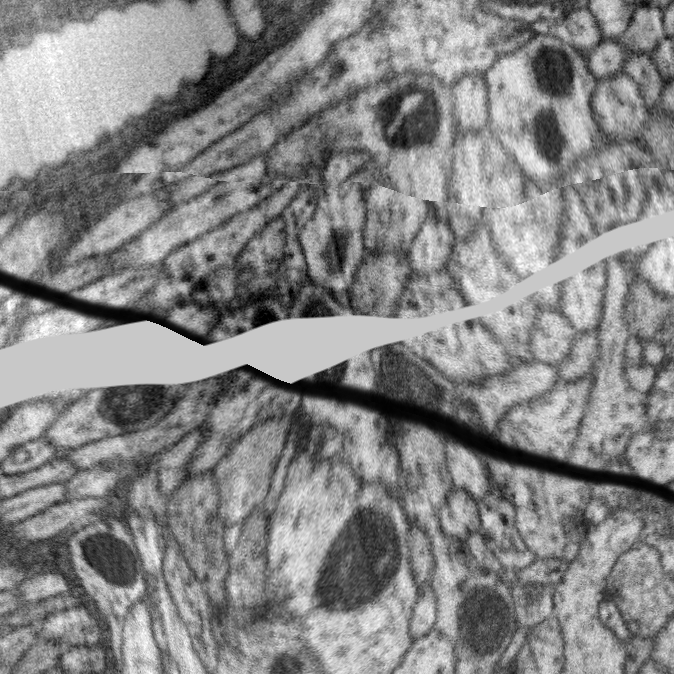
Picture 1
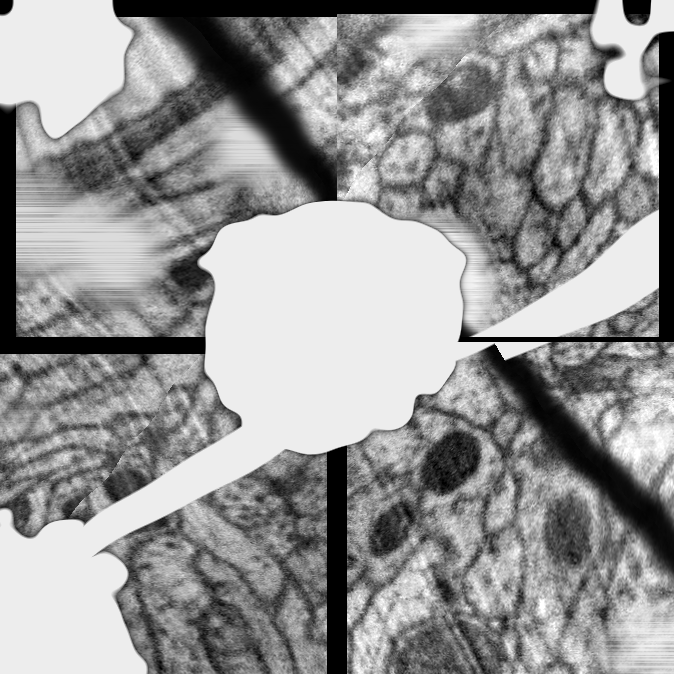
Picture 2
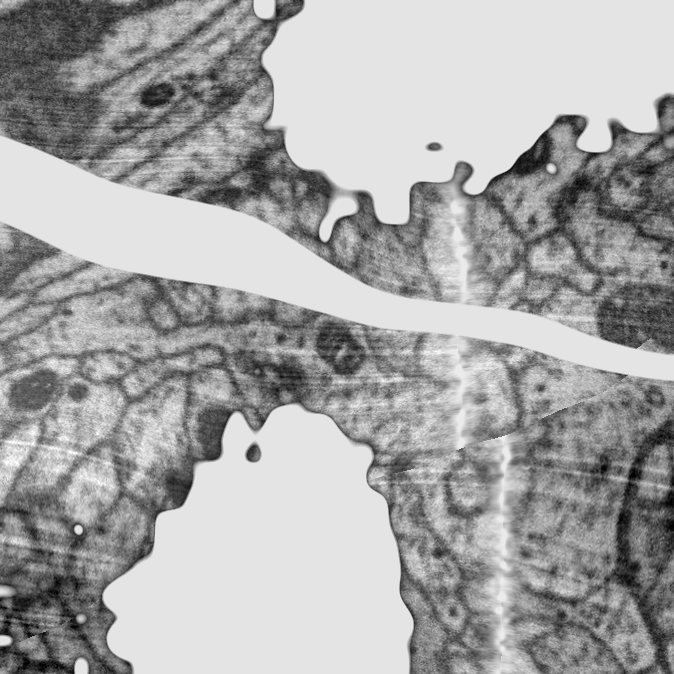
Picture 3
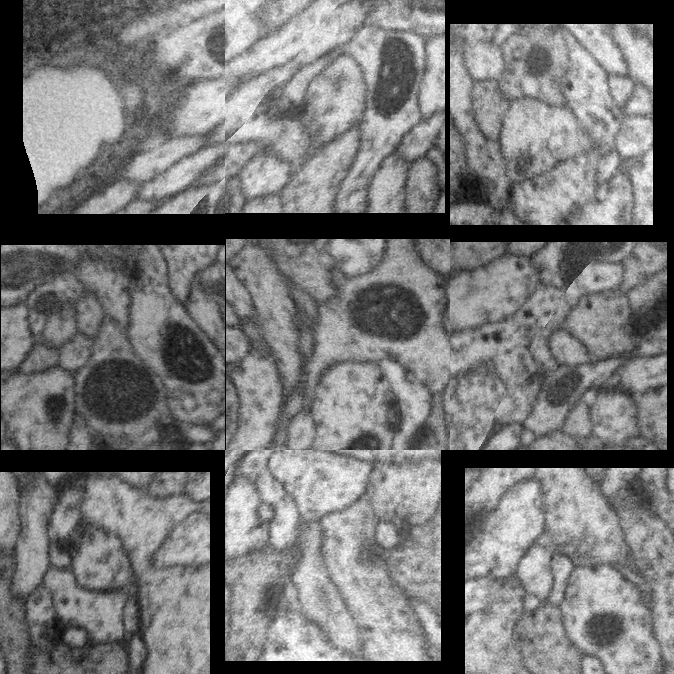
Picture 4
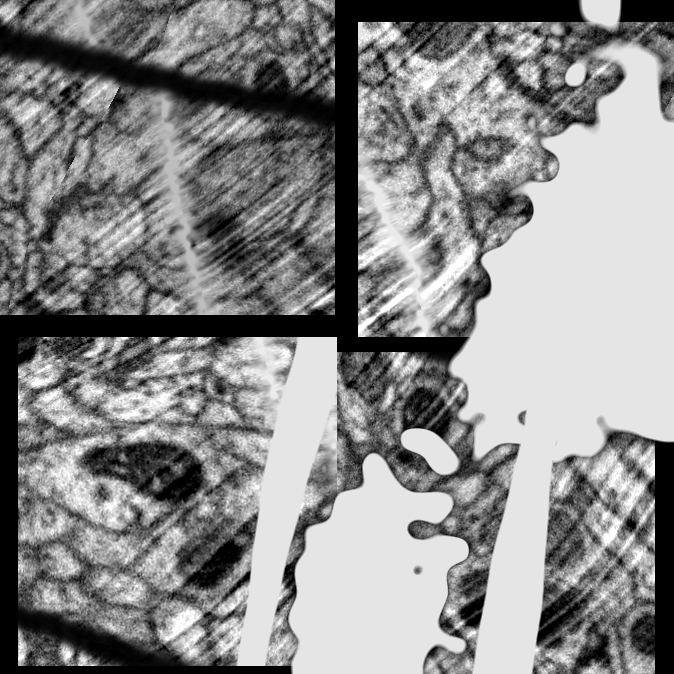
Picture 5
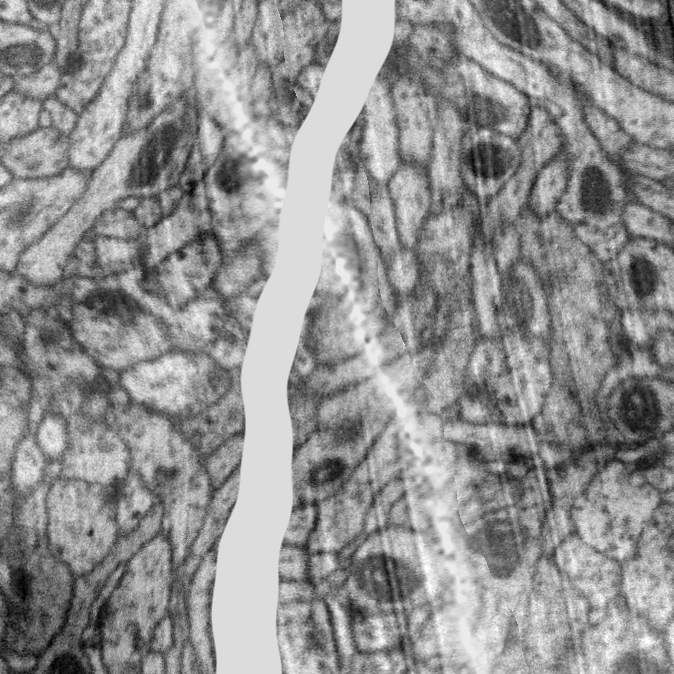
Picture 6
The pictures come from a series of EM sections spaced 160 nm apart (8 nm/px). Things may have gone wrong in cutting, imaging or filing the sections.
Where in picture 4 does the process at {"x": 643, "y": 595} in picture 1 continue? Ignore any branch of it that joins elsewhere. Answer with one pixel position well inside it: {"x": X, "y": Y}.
{"x": 397, "y": 313}

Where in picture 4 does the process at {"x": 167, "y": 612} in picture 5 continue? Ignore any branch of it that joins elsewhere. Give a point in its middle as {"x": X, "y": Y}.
{"x": 39, "y": 406}

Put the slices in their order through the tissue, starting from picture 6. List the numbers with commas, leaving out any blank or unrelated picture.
6, 5, 4, 3, 2, 1

